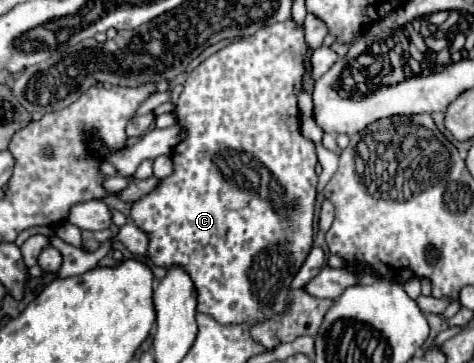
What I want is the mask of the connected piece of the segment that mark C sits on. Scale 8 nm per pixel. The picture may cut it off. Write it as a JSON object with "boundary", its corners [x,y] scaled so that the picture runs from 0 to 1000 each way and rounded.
{"boundary":[[[616,50],[570,66],[561,77],[549,77],[532,99],[515,99],[477,132],[460,138],[443,160],[435,160],[418,187],[409,187],[392,226],[388,248],[371,281],[371,331],[380,347],[392,353],[392,380],[380,386],[367,402],[363,419],[363,446],[367,446],[367,474],[350,485],[316,534],[300,540],[278,562],[274,579],[274,606],[312,645],[316,672],[312,672],[312,705],[329,733],[363,738],[363,733],[384,733],[397,760],[409,777],[414,810],[418,810],[418,860],[443,865],[456,876],[464,893],[511,893],[527,887],[540,893],[549,882],[561,882],[578,865],[591,865],[608,826],[608,788],[624,749],[633,744],[637,722],[646,716],[654,683],[658,683],[658,601],[662,601],[662,556],[667,556],[667,397],[650,380],[637,375],[633,364],[633,309],[629,309],[629,259],[637,253],[637,215],[646,198],[646,143],[650,121],[641,116],[641,77],[633,77]]]}

